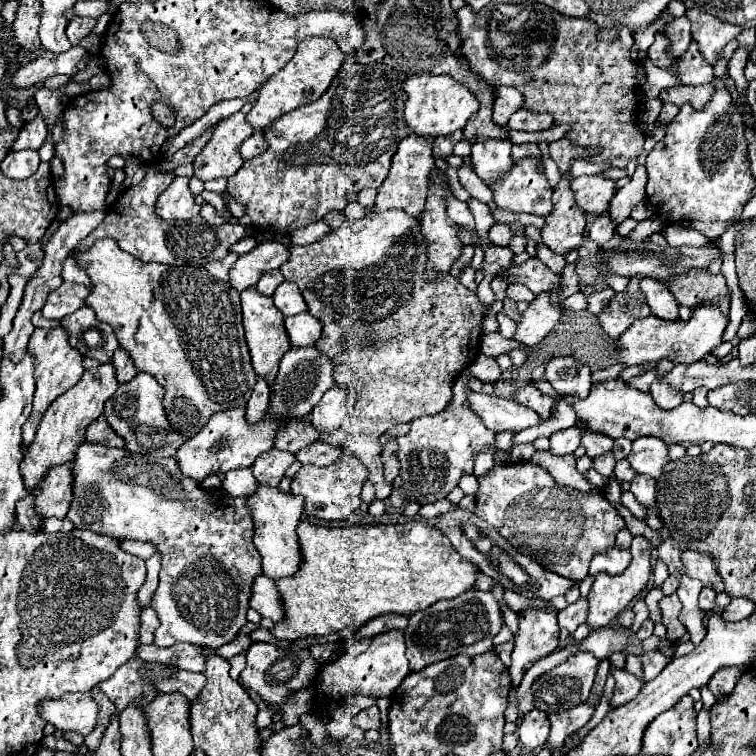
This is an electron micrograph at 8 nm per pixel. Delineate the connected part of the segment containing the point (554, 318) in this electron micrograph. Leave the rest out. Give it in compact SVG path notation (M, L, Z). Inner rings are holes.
M536 296L528 310L522 312L522 320L518 322L518 330L514 338L526 346L534 346L544 340L544 336L558 324L562 316L562 308L552 304L550 296Z

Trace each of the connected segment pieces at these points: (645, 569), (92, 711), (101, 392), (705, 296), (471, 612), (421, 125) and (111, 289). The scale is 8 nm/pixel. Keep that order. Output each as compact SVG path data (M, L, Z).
M634 536L632 540L632 546L630 546L630 552L632 552L632 562L630 566L620 574L620 576L608 576L608 574L598 574L594 584L592 584L592 590L588 594L588 618L586 618L586 624L590 630L596 630L596 628L602 628L602 626L608 626L610 622L614 622L614 618L626 610L626 606L630 604L630 600L634 596L638 596L648 580L650 580L650 542L644 538L644 536Z
M66 692L62 698L48 698L40 702L40 718L56 730L76 730L82 736L90 734L96 724L98 706L92 694Z
M104 362L104 364L96 366L96 368L86 370L80 382L76 382L72 388L68 388L62 396L58 396L50 404L50 408L42 416L36 438L28 448L28 454L20 462L20 474L22 474L24 484L26 484L28 490L32 490L40 482L40 478L44 476L44 472L50 466L64 464L64 462L72 460L72 456L76 452L76 446L84 440L86 426L102 414L104 402L116 392L116 388L118 388L118 382L116 382L114 364Z
M690 270L686 274L680 274L674 280L668 280L666 284L668 284L670 292L676 296L678 304L694 308L696 304L710 300L710 302L718 304L724 314L728 314L730 294L728 294L726 280L722 274L712 276L710 272Z
M472 588L472 592L464 592L456 596L456 600L440 600L440 604L432 604L424 612L416 612L410 616L406 636L406 658L410 662L410 670L418 672L434 662L444 658L452 658L458 654L478 656L494 648L492 638L500 630L500 606L490 592Z
M426 72L420 76L410 76L404 80L404 92L408 94L408 100L404 104L404 118L412 132L418 136L436 138L440 134L446 136L456 130L462 130L468 118L480 108L476 96L466 86L462 86L452 76L446 74L436 76Z
M100 238L92 244L92 248L80 252L80 250L72 250L70 252L76 260L76 264L80 268L84 268L92 280L92 288L90 288L90 294L88 294L88 300L86 304L90 308L94 308L96 312L96 320L100 322L106 322L110 324L114 330L116 330L116 338L120 342L120 346L132 356L134 364L136 364L136 370L138 372L148 372L152 374L160 386L164 386L166 394L164 394L164 410L166 410L166 418L168 422L172 424L172 428L176 428L176 432L180 432L186 440L190 436L194 436L196 432L202 430L202 426L210 420L212 414L216 412L222 412L222 410L232 410L232 408L242 408L246 402L248 402L248 396L252 394L252 388L256 384L256 372L250 364L250 352L248 352L248 346L246 346L246 338L244 338L244 328L242 328L242 312L240 312L240 294L236 292L236 288L232 288L228 282L222 282L222 280L216 280L214 276L208 274L206 268L194 268L194 266L168 266L168 264L156 264L156 262L140 262L138 258L134 258L132 254L124 252L116 240L112 238Z

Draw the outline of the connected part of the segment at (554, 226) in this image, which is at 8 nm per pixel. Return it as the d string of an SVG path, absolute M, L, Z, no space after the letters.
M564 178L554 188L552 202L554 202L554 210L546 216L544 228L540 228L542 242L554 254L568 254L570 250L582 244L586 216L576 206L574 196L570 192L570 182Z

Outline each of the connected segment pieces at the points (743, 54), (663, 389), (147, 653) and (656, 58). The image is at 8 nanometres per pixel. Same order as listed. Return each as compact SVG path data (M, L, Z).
M740 46L740 48L732 54L732 58L730 58L730 62L728 62L728 72L730 72L730 76L736 80L736 90L738 90L738 92L744 92L744 88L748 86L748 82L746 82L746 78L744 78L746 58L748 58L748 50Z
M654 382L650 394L652 394L654 402L656 402L660 408L664 408L664 410L672 410L674 406L682 404L682 398L684 398L680 390L672 388L672 386L666 384L666 382Z
M180 642L174 644L170 648L160 648L156 644L150 646L138 646L136 656L140 656L140 660L148 660L148 662L170 662L176 664L182 670L190 670L190 672L202 672L204 670L204 656L200 654L198 646Z
M656 34L656 40L648 50L648 58L658 68L672 68L678 60L678 58L672 58L672 54L668 52L668 38L662 34Z

